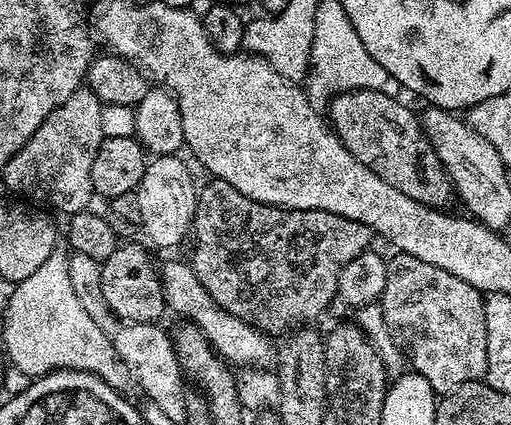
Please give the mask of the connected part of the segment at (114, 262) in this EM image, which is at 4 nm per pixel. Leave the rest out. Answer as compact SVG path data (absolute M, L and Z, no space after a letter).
M137 241L120 244L113 255L102 262L99 286L105 301L119 320L128 324L154 324L166 310L163 284L156 265L149 262L146 251Z

